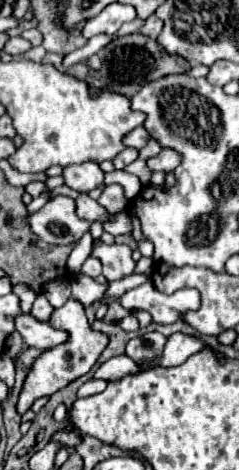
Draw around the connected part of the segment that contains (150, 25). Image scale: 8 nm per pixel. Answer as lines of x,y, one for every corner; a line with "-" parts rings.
150,16
146,22
144,22
144,26
140,28
140,32
144,34
144,36
150,36
150,38
156,38
158,34
160,34
160,30
162,30
162,20
158,18
158,16

